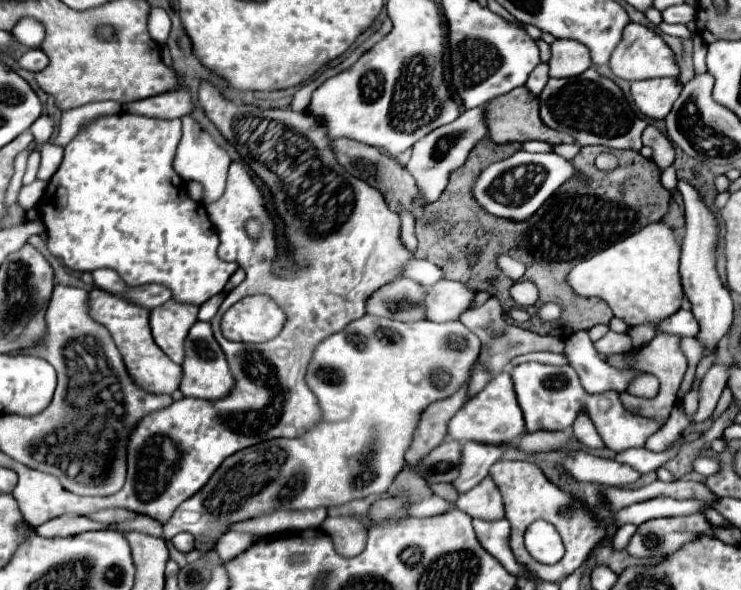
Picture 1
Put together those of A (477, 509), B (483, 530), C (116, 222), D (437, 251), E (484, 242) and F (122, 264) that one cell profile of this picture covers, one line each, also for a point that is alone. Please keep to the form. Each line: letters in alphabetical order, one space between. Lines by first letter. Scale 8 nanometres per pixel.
A
B
C F
D E

